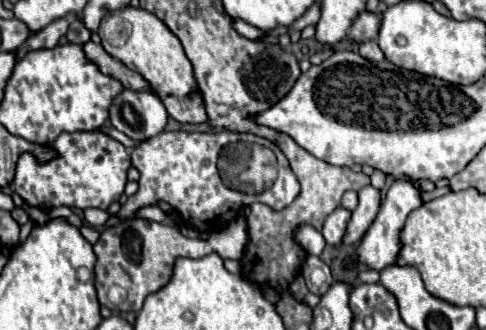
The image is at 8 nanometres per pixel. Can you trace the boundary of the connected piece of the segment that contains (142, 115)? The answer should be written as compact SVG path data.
M123 90L109 108L113 128L121 130L135 142L143 142L159 134L167 124L167 110L153 92Z

